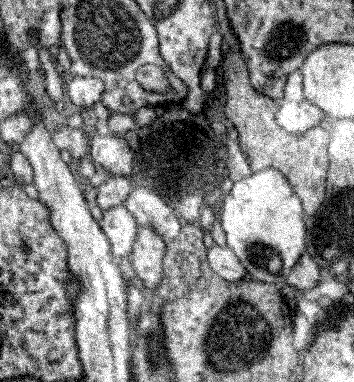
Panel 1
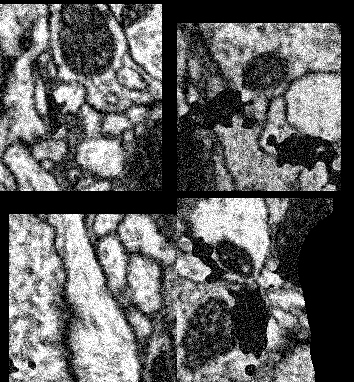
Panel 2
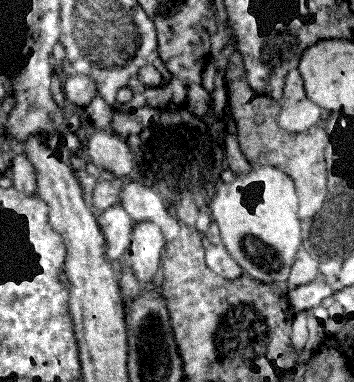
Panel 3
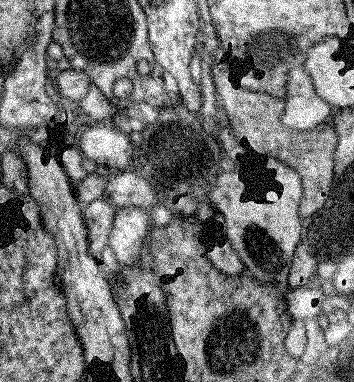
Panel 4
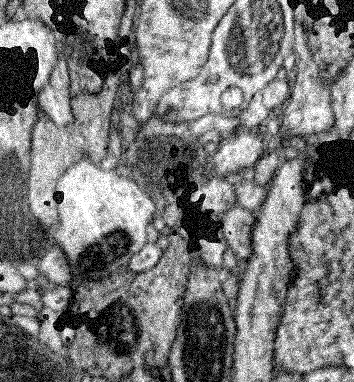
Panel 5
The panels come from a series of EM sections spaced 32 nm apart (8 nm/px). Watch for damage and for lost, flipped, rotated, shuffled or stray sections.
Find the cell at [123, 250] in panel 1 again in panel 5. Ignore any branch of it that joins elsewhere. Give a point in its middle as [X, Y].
[236, 224]

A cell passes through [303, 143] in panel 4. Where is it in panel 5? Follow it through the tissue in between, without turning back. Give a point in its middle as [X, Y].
[52, 150]

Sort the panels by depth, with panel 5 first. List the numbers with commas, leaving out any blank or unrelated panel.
5, 4, 3, 2, 1

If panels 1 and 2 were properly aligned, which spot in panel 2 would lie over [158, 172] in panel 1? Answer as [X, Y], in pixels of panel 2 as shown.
[148, 171]

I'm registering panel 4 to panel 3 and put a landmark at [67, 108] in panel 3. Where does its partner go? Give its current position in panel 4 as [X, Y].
[60, 102]

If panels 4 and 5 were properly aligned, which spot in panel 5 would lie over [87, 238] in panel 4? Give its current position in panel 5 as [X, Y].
[248, 241]

